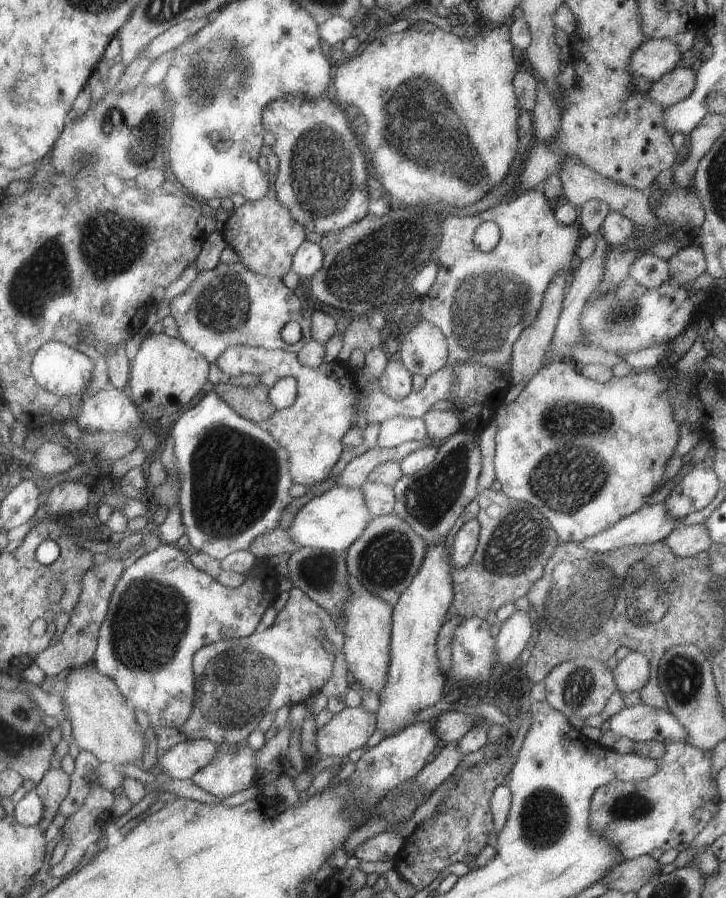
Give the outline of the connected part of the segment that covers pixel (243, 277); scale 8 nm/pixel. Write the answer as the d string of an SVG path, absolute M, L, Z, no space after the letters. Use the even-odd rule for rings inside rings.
M219 262L215 269L199 272L186 292L170 301L169 309L177 324L177 337L209 364L206 379L208 387L219 384L251 387L259 384L256 377L224 374L216 366L216 359L233 346L278 349L296 354L311 339L310 318L303 318L300 302L301 299L286 288L278 277L255 275L241 262ZM290 321L296 322L301 328L301 339L293 345L285 344L280 338L281 329Z

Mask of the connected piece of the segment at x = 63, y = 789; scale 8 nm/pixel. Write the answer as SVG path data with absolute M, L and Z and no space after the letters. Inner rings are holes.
M49 768L39 783L34 786L34 792L43 806L42 816L37 825L42 832L46 830L49 822L54 820L54 816L58 813L59 804L68 794L69 786L69 776L60 768Z

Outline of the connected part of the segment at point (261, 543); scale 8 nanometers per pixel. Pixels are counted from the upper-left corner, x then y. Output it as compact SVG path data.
M277 528L257 536L246 549L255 559L271 560L282 552L289 554L299 549L291 540L288 530Z

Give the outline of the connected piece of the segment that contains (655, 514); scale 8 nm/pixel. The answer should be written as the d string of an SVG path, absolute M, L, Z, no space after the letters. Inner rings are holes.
M663 502L645 505L637 512L621 518L615 526L585 538L580 544L587 552L609 552L627 545L651 544L663 541L676 526L675 518Z

